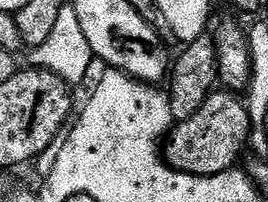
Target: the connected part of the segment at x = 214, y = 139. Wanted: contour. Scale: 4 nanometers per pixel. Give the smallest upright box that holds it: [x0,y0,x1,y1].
[165,91,251,176]

